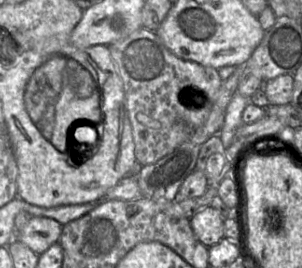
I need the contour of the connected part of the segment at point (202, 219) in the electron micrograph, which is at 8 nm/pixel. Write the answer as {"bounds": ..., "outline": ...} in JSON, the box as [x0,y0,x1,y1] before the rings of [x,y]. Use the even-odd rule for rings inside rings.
{"bounds":[190,206,224,247],"outline":[[[211,206],[197,211],[190,218],[190,225],[195,237],[206,247],[211,247],[224,238],[224,219]]]}

